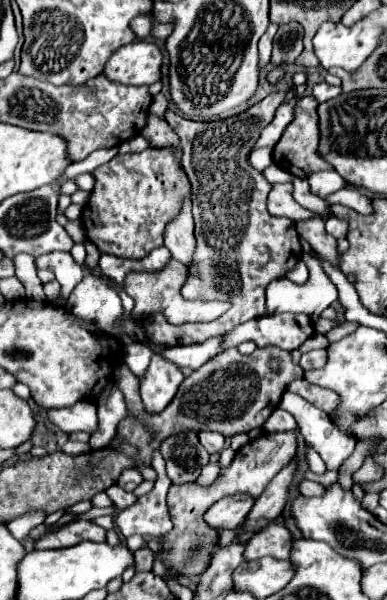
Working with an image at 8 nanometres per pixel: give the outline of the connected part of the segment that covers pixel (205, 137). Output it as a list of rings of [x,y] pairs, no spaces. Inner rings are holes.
[[[278,91],[266,95],[260,103],[252,105],[240,115],[218,119],[218,121],[190,121],[180,115],[176,115],[172,109],[166,109],[164,119],[172,125],[176,135],[180,137],[182,145],[182,167],[188,173],[188,179],[192,183],[192,215],[196,223],[196,239],[198,247],[194,253],[194,263],[200,267],[200,271],[190,271],[184,287],[182,297],[184,299],[202,299],[202,301],[230,301],[232,307],[224,313],[224,321],[212,321],[206,325],[206,337],[212,337],[216,333],[226,333],[228,329],[234,329],[236,325],[266,315],[264,305],[264,289],[270,281],[286,277],[286,273],[302,259],[302,245],[300,237],[296,233],[296,227],[290,219],[278,219],[272,217],[266,209],[266,197],[272,189],[272,185],[266,181],[264,173],[252,169],[252,183],[248,183],[248,157],[252,147],[256,145],[260,131],[274,119],[274,111],[284,101],[288,91]]]

